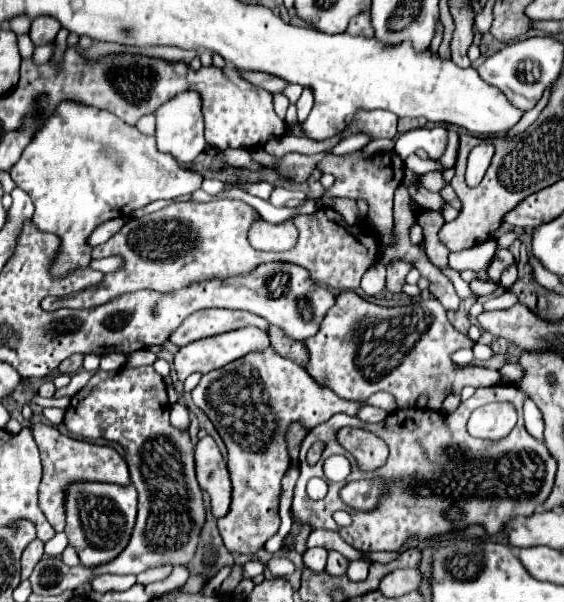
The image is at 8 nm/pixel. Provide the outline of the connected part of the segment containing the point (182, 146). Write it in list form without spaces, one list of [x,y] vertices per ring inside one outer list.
[[[184,92],[156,110],[156,148],[174,156],[180,164],[192,164],[206,150],[202,104],[196,92]]]

